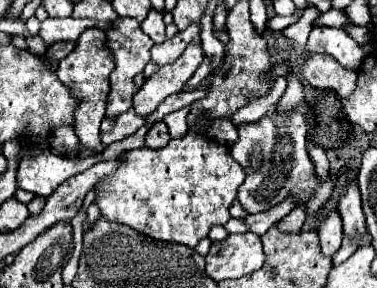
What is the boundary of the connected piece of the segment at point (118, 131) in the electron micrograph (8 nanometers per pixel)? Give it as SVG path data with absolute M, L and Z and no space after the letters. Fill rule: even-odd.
M129 109L129 111L121 113L119 117L115 117L113 127L111 127L109 131L101 133L101 143L103 143L103 147L111 145L113 141L121 141L121 139L125 139L125 137L133 135L139 127L143 127L143 125L145 125L145 121L147 121L147 117L137 115L137 113L135 113L135 109Z

